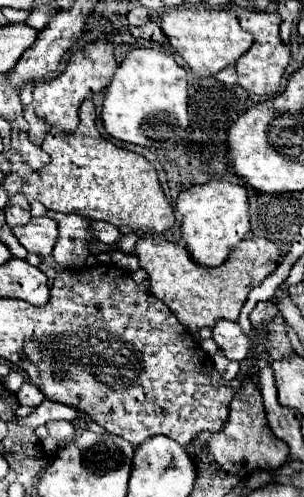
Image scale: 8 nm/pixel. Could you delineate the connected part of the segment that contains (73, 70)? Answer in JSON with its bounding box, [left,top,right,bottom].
[32,39,116,131]

